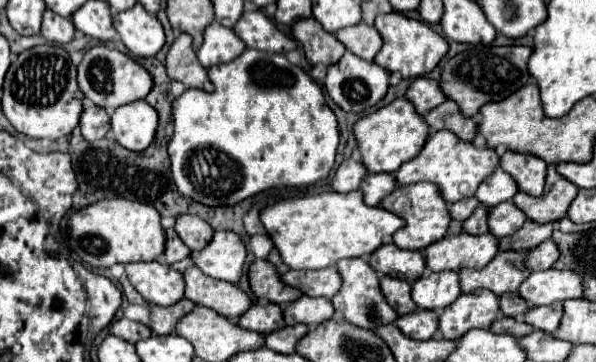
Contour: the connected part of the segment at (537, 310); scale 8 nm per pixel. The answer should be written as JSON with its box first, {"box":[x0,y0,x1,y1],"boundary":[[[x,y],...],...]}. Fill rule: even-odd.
{"box":[525,302,563,332],"boundary":[[[555,302],[549,306],[535,306],[525,314],[525,322],[531,324],[537,330],[555,332],[555,326],[559,326],[559,318],[563,316],[563,302]]]}

